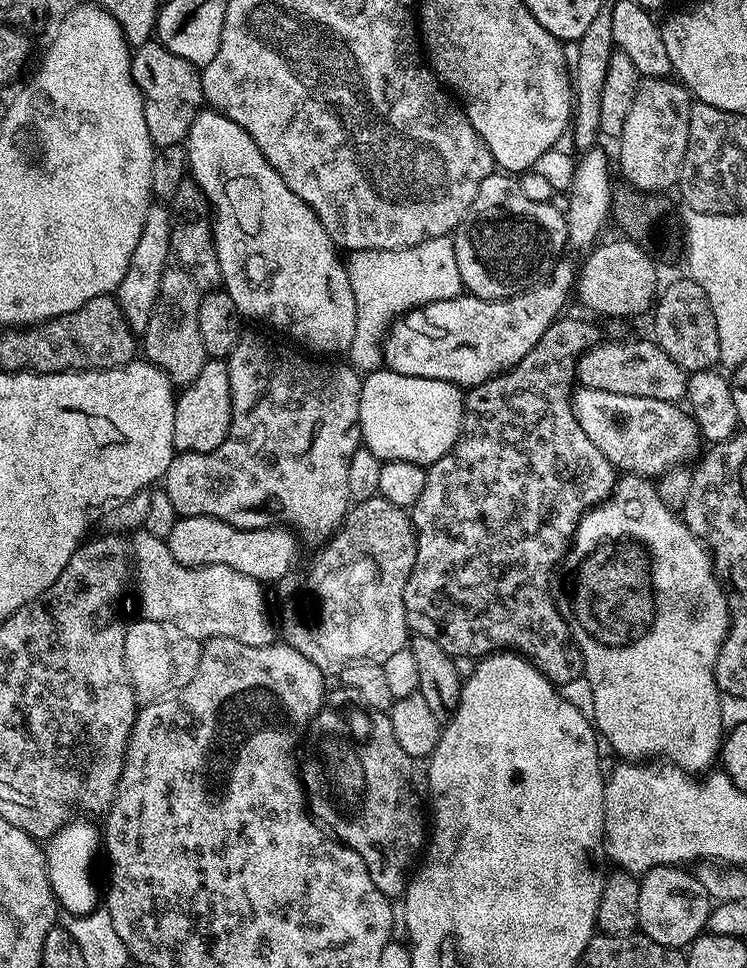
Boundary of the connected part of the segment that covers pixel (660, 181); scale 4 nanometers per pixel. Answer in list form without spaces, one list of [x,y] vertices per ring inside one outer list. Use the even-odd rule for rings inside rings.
[[[672,78],[663,80],[641,79],[634,94],[626,126],[618,137],[620,144],[620,172],[633,188],[648,193],[664,194],[677,187],[682,158],[686,158],[686,142],[690,138],[690,110],[693,97],[683,84]]]

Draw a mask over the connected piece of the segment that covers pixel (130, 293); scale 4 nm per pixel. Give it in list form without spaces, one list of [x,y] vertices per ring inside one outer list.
[[[156,202],[149,207],[146,222],[142,226],[142,234],[138,237],[138,246],[134,246],[134,254],[130,254],[130,266],[126,266],[126,274],[122,274],[122,282],[114,293],[126,322],[137,334],[142,334],[146,330],[160,293],[162,274],[166,270],[170,254],[173,219],[171,211],[163,203]]]

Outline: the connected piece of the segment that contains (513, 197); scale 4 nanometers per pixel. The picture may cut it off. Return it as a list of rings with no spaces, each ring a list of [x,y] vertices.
[[[511,175],[486,177],[452,236],[464,288],[483,300],[505,300],[533,283],[532,268],[551,269],[563,253],[560,251],[568,248],[568,222],[554,205],[530,201],[520,189],[519,179]]]

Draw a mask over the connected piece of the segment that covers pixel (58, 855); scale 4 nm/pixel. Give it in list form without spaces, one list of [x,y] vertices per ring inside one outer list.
[[[73,818],[50,837],[46,844],[48,873],[59,907],[65,913],[84,916],[98,907],[96,884],[92,881],[92,859],[102,848],[102,836],[88,818]]]

